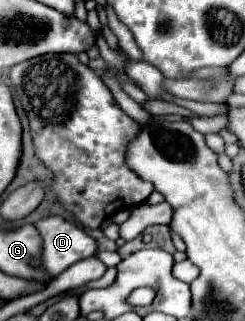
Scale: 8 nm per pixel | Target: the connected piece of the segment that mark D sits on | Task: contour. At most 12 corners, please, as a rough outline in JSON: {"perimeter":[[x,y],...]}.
{"perimeter":[[34,222],[50,280],[96,256],[97,242],[76,222]]}

